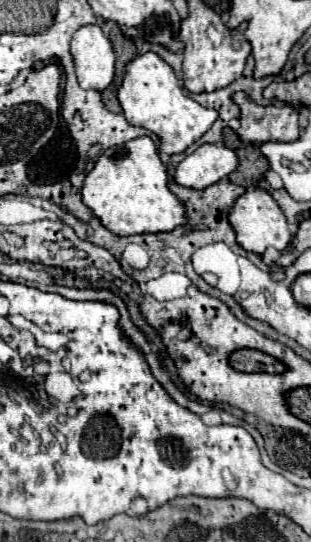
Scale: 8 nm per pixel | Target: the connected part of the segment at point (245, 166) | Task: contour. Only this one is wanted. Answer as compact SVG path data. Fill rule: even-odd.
M229 126L223 130L223 138L225 138L225 144L233 148L239 156L239 168L231 172L229 180L245 188L255 186L259 178L263 178L263 174L269 170L267 158L259 152L257 144L245 144Z

